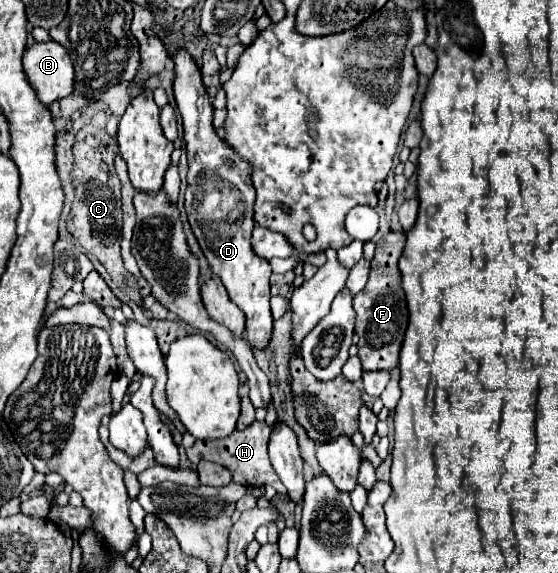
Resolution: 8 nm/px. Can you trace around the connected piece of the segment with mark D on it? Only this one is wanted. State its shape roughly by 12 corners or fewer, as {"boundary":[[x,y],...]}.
{"boundary":[[186,48],[174,98],[188,154],[186,214],[210,270],[272,334],[268,260],[254,256],[252,168],[216,136]]}

